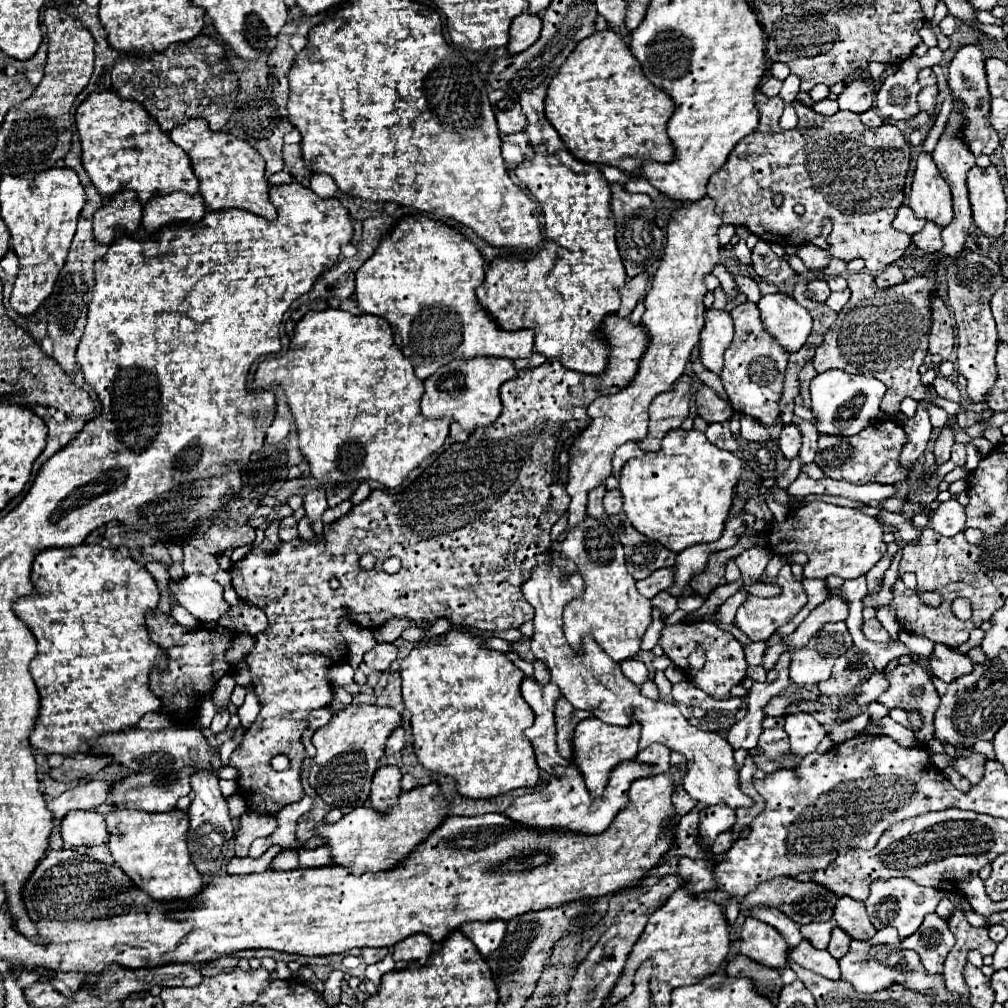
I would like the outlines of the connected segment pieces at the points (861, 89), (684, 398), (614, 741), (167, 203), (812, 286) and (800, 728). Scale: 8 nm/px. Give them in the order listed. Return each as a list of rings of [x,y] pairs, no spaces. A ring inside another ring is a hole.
[[[856,78],[852,80],[846,90],[836,98],[840,110],[850,110],[854,114],[862,114],[872,108],[874,92],[872,92],[872,78]]]
[[[682,374],[682,378],[674,384],[672,390],[666,390],[654,398],[654,402],[650,404],[648,436],[644,442],[640,442],[642,450],[660,450],[658,442],[666,436],[666,432],[678,428],[688,416],[692,394],[692,378],[688,374]]]
[[[590,716],[584,718],[576,730],[574,730],[574,764],[580,768],[586,786],[590,790],[592,796],[600,796],[606,782],[608,782],[608,772],[614,764],[622,762],[622,760],[632,760],[638,754],[638,722],[634,722],[634,726],[606,726],[602,724],[598,718]]]
[[[172,192],[166,196],[156,196],[156,200],[150,200],[144,206],[142,214],[142,226],[148,236],[156,234],[162,224],[170,222],[190,222],[194,224],[202,220],[206,214],[206,206],[200,194],[190,196],[184,192]]]
[[[812,280],[812,282],[808,282],[808,294],[812,300],[824,302],[830,296],[830,288],[824,280]]]
[[[790,710],[786,714],[786,726],[790,748],[798,756],[808,756],[816,752],[816,746],[826,736],[826,730],[820,722],[816,722],[808,712],[802,710]]]

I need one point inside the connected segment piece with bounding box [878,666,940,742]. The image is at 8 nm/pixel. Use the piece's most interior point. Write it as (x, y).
(910, 688)

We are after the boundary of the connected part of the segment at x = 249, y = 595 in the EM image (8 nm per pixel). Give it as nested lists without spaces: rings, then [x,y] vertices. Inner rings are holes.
[[[608,314],[602,326],[612,346],[606,374],[576,374],[566,370],[558,360],[546,360],[538,368],[520,370],[518,378],[512,378],[500,386],[502,414],[498,420],[486,428],[474,430],[474,436],[470,436],[466,442],[450,444],[444,452],[436,452],[426,458],[414,470],[418,474],[412,474],[408,490],[394,496],[382,490],[374,490],[362,504],[354,506],[350,514],[334,522],[330,528],[324,528],[324,540],[318,542],[306,542],[300,538],[282,542],[278,538],[278,522],[274,522],[266,528],[264,542],[252,548],[240,562],[232,564],[230,576],[234,590],[244,602],[262,608],[270,624],[266,632],[254,638],[256,644],[246,656],[246,664],[250,666],[254,680],[254,690],[262,704],[262,746],[240,746],[238,760],[230,760],[230,766],[238,768],[240,796],[246,800],[250,812],[260,816],[274,816],[280,808],[298,802],[304,796],[300,784],[300,768],[306,752],[300,738],[306,730],[306,716],[310,710],[324,708],[328,702],[332,702],[332,688],[330,680],[326,678],[326,670],[328,666],[344,660],[346,644],[338,632],[340,618],[350,616],[364,628],[378,628],[390,616],[406,616],[414,622],[430,624],[438,616],[446,616],[452,624],[462,624],[484,632],[518,628],[534,618],[534,608],[524,600],[520,592],[520,584],[524,580],[522,572],[530,570],[534,564],[546,558],[546,550],[550,548],[550,528],[564,514],[570,498],[566,492],[562,492],[562,510],[554,506],[554,510],[542,510],[542,514],[538,514],[538,506],[530,506],[530,474],[546,470],[546,474],[558,482],[558,440],[566,440],[588,426],[590,416],[586,414],[586,408],[600,394],[610,394],[616,386],[620,386],[620,390],[630,386],[650,344],[646,328],[642,324],[634,324],[628,316],[618,318],[618,314]],[[518,474],[522,474],[522,490],[514,490],[510,498],[502,498]],[[362,554],[372,554],[376,558],[376,566],[372,570],[362,570],[358,562]],[[388,556],[398,556],[402,560],[398,574],[386,574],[382,570],[382,562]],[[330,578],[340,580],[338,590],[328,586]],[[276,754],[286,754],[292,768],[286,772],[272,770],[270,758]]]

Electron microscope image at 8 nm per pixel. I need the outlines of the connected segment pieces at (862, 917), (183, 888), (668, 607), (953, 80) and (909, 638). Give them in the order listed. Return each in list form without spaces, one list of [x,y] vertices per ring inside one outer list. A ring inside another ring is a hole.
[[[840,898],[834,910],[834,920],[850,938],[868,940],[876,934],[876,928],[872,926],[864,910],[864,902],[858,902],[854,898]]]
[[[116,810],[106,814],[110,830],[108,848],[114,862],[124,874],[156,902],[192,902],[202,890],[202,876],[192,866],[186,846],[188,814],[170,810],[166,814],[150,814],[138,810]]]
[[[660,592],[660,594],[656,594],[654,598],[652,598],[652,606],[656,606],[656,608],[660,608],[662,610],[662,618],[664,616],[668,616],[668,614],[672,614],[676,608],[678,608],[678,598],[674,598],[670,592]]]
[[[964,44],[956,56],[950,62],[948,68],[948,86],[952,90],[952,94],[956,98],[960,98],[966,104],[966,118],[968,124],[964,126],[964,140],[968,144],[968,148],[972,150],[974,156],[980,154],[992,154],[994,148],[1000,144],[1000,138],[996,134],[996,130],[992,128],[988,114],[990,114],[990,92],[986,86],[986,72],[984,72],[984,54],[982,48],[978,44]]]
[[[900,630],[898,639],[903,642],[913,653],[920,656],[930,656],[934,650],[934,642],[922,636],[910,634],[905,630]]]

